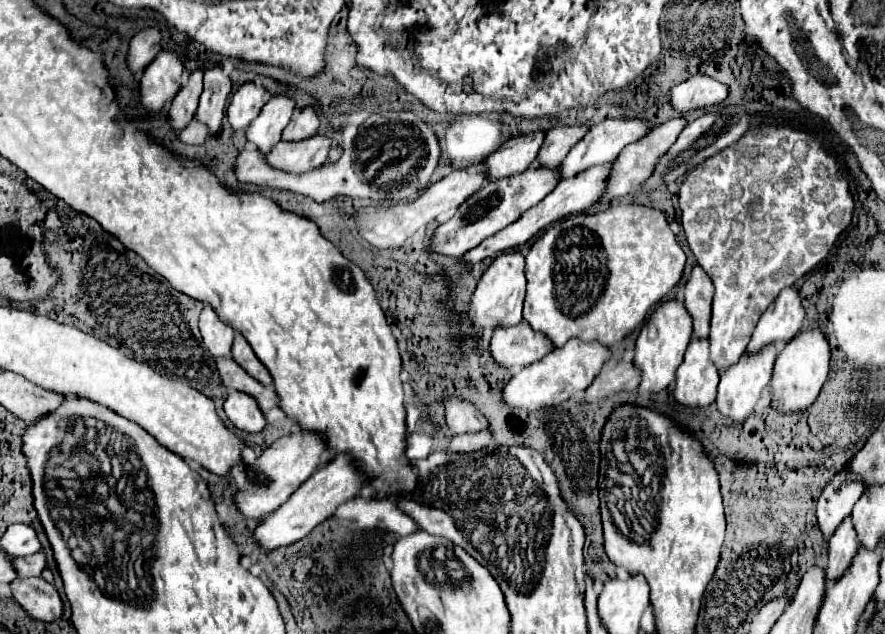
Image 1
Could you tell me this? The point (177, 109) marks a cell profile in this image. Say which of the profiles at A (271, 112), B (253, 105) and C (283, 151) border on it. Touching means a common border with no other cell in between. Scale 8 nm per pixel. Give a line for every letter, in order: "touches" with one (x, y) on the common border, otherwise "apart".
A: apart
B: apart
C: apart

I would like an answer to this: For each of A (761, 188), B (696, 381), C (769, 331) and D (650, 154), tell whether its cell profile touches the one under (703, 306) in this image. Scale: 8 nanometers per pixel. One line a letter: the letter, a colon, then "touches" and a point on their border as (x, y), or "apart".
A: touches (712, 297)
B: touches (700, 338)
C: apart
D: apart

